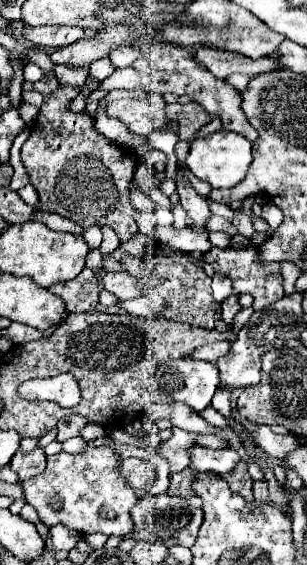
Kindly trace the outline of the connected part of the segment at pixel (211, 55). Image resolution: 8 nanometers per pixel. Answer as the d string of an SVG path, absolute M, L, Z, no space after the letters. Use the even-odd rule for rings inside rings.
M198 49L194 59L198 65L202 65L206 71L210 71L216 79L226 79L230 73L244 73L248 77L258 75L258 73L268 73L274 71L282 65L278 65L270 57L260 57L260 59L250 59L238 53L230 51L218 51L218 49Z

